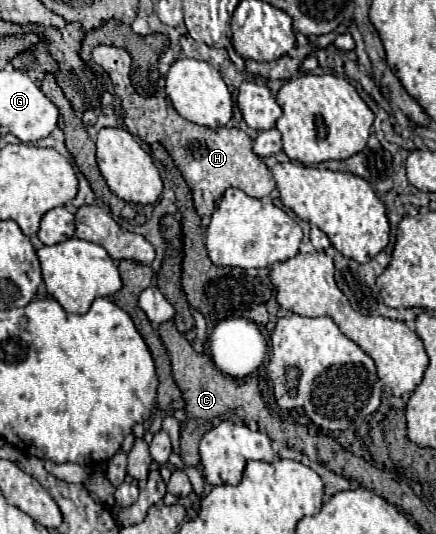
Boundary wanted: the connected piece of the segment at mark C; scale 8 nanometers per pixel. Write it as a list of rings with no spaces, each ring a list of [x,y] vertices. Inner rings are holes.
[[[173,320],[163,322],[159,326],[159,336],[161,342],[167,348],[167,354],[171,358],[171,370],[173,370],[173,378],[179,386],[179,390],[183,392],[185,398],[185,412],[187,412],[187,420],[181,426],[181,458],[185,464],[189,466],[197,466],[199,464],[199,442],[203,438],[205,432],[209,432],[213,426],[217,426],[223,420],[229,420],[231,412],[235,410],[235,406],[243,404],[243,408],[247,410],[247,420],[245,424],[253,430],[261,428],[263,422],[263,414],[265,414],[265,406],[261,402],[261,394],[259,394],[259,386],[257,386],[257,378],[249,376],[243,380],[231,378],[223,372],[217,370],[217,366],[213,364],[213,360],[205,354],[197,354],[191,344],[187,342],[187,338],[175,328]]]

